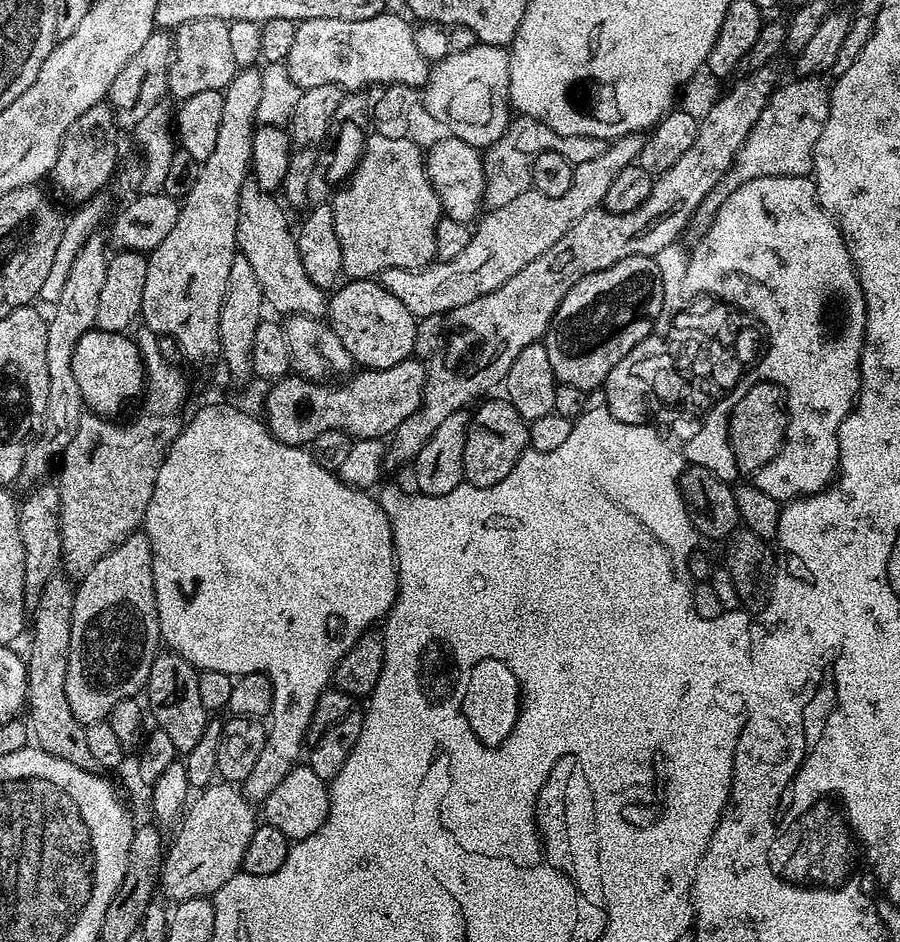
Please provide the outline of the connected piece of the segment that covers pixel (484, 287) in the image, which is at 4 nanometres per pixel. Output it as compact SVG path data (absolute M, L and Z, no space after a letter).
M644 132L619 136L605 147L602 154L598 154L598 158L590 158L590 162L575 165L570 178L570 190L566 190L562 198L546 198L546 194L530 190L526 194L518 194L518 198L506 202L506 206L491 209L487 213L489 216L485 215L475 225L470 242L466 242L466 250L462 250L462 254L458 254L454 262L433 262L427 268L391 268L380 273L378 282L417 318L450 313L458 306L466 306L466 302L474 302L474 298L482 298L498 290L498 286L502 286L502 282L510 282L510 278L514 278L514 274L518 274L522 266L530 266L530 262L534 262L538 254L546 254L546 250L550 250L550 246L554 246L554 242L558 242L558 238L562 238L562 234L566 234L566 230L570 230L570 226L578 222L582 214L590 214L603 205L606 190L610 190L614 178L618 178L618 174L621 170L626 170L626 166L637 163L645 137Z

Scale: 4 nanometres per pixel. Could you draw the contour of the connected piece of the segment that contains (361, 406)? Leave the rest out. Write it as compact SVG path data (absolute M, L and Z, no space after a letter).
M409 358L389 368L357 371L345 379L349 379L345 384L328 384L289 374L271 385L262 416L274 438L287 444L311 445L318 434L328 430L341 430L361 440L388 438L420 407L425 371L419 359Z

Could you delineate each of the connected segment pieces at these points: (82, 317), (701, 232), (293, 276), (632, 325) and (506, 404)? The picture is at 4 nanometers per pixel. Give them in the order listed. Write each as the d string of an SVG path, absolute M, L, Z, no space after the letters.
M93 234L78 250L78 258L74 258L70 266L70 274L62 285L62 294L54 302L56 308L52 316L47 317L46 330L46 374L50 374L50 390L46 394L46 414L42 422L40 435L26 454L24 465L20 471L19 483L27 486L43 481L48 471L53 471L54 461L63 456L66 446L70 446L70 438L74 438L74 430L78 430L78 422L86 415L82 390L78 390L78 382L74 379L74 346L78 338L96 327L98 316L98 294L102 294L102 282L106 282L106 266L110 259L104 253L104 240L100 234Z
M805 76L792 78L789 84L781 83L777 87L771 98L768 99L768 105L764 107L762 114L758 114L758 122L754 122L754 130L750 130L746 142L738 150L734 162L726 170L724 177L717 182L714 190L710 190L710 194L706 194L706 198L698 206L698 210L694 210L692 220L687 226L687 231L693 232L693 237L702 237L706 234L706 230L710 230L710 222L714 222L714 214L722 206L722 202L726 202L726 198L730 198L730 194L734 194L734 190L738 190L738 186L759 176L808 176L811 173L814 146L818 146L818 137L822 135L822 126L826 126L828 117L830 88L827 83L824 85L822 81L823 79L814 76Z
M249 178L238 194L236 246L239 255L243 256L246 262L250 262L250 267L254 269L265 305L269 309L284 312L285 317L320 318L328 311L326 292L325 289L314 286L314 282L310 282L306 269L302 266L302 258L298 254L293 225L292 228L288 225L287 214L289 215L273 193L262 190L255 180Z
M650 256L622 258L622 262L614 262L614 266L606 266L606 270L591 272L578 282L574 282L566 298L562 298L542 341L557 381L585 390L599 389L603 385L606 374L610 374L610 370L614 370L618 362L627 360L634 346L642 342L642 338L653 335L658 314L665 307L666 294L662 290L660 271L655 259Z
M499 399L477 403L476 413L473 411L468 421L468 433L464 439L464 479L479 488L502 482L530 444L529 425L508 399Z

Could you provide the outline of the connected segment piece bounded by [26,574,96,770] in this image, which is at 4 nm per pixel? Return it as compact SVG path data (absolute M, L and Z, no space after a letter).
M60 574L52 576L30 612L32 645L29 646L28 652L26 651L26 720L30 725L30 736L35 747L54 754L54 758L62 758L66 762L74 762L74 766L92 770L96 768L96 763L86 743L86 730L84 725L78 722L78 718L74 718L70 702L66 702L66 662L70 652L70 622L73 610L73 581Z

